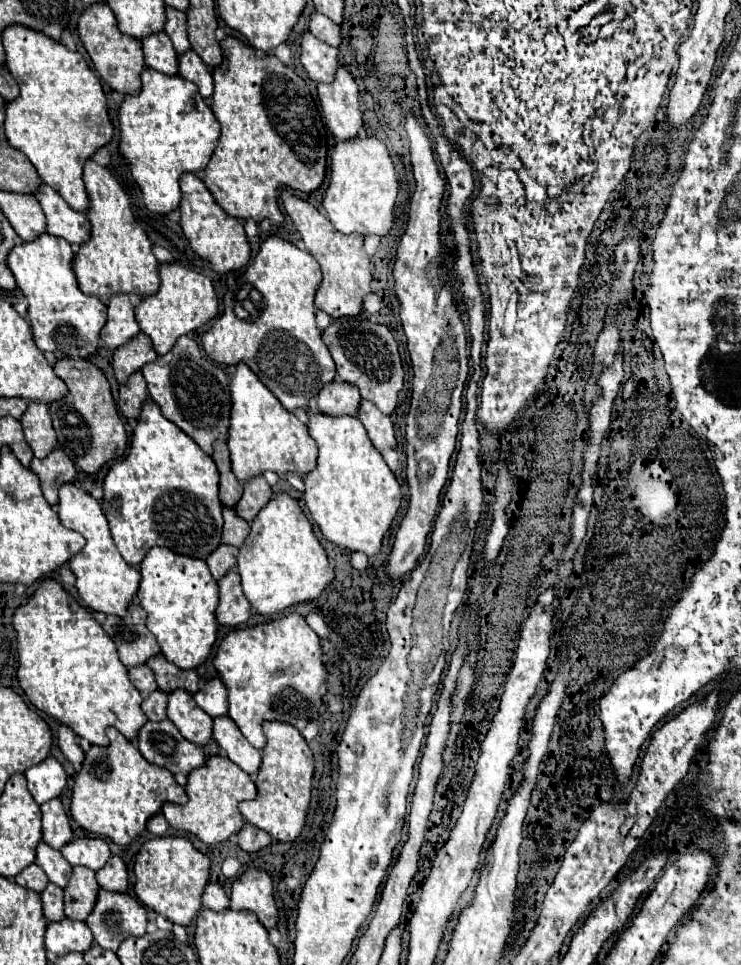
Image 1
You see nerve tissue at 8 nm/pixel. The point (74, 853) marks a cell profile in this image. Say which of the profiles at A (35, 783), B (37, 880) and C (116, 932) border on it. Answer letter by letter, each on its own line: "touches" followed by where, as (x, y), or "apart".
A: apart
B: apart
C: apart

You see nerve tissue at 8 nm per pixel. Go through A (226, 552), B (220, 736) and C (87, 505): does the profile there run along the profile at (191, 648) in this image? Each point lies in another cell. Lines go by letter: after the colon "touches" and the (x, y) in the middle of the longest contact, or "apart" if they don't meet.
A: touches (210, 571)
B: apart
C: touches (139, 582)

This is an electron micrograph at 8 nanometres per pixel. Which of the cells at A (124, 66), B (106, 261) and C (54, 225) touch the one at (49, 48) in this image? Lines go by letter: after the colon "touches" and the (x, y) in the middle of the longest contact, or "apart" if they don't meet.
A: touches (94, 70)
B: touches (84, 184)
C: touches (62, 197)

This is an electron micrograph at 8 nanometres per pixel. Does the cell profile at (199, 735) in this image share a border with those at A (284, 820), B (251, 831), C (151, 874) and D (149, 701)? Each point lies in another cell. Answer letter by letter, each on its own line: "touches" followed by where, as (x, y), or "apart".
A: apart
B: apart
C: apart
D: touches (166, 706)

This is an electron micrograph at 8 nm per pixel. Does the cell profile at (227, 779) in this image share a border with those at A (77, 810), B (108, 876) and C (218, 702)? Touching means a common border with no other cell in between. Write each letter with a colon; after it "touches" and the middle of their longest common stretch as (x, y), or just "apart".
A: touches (176, 802)
B: apart
C: apart

